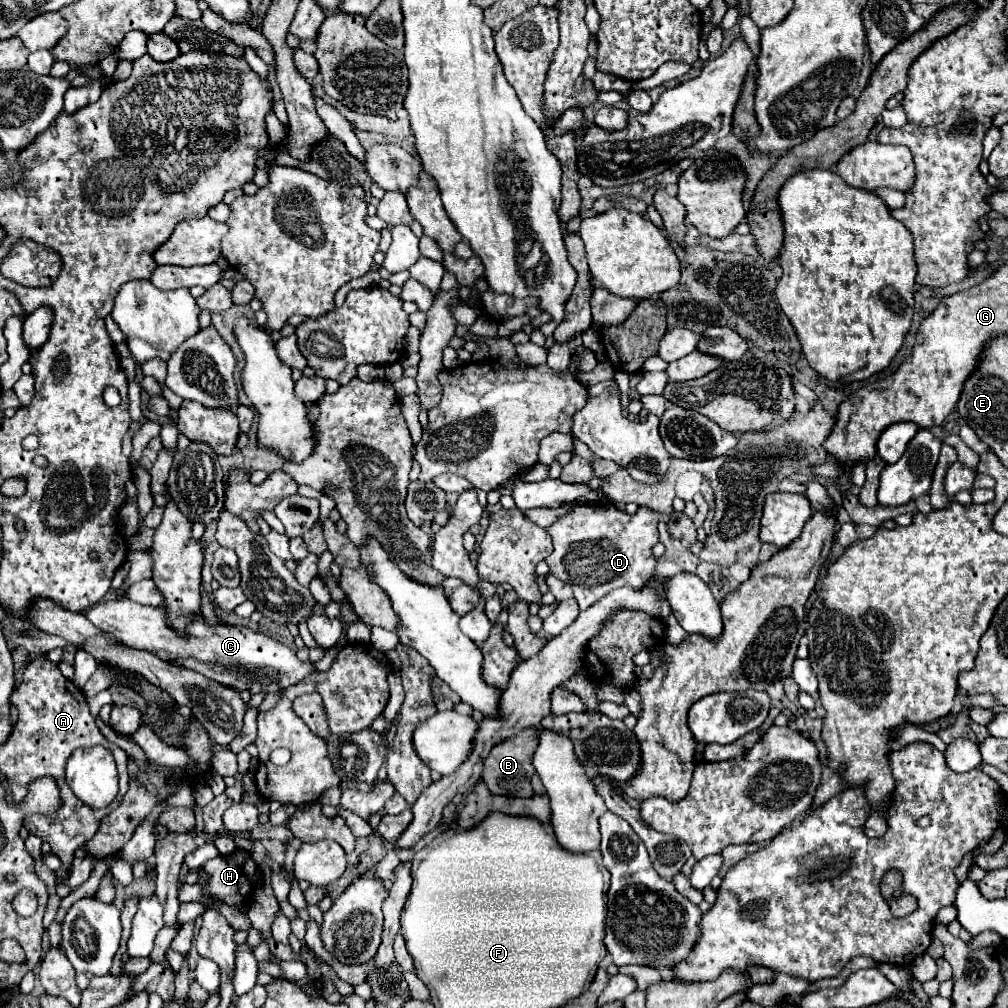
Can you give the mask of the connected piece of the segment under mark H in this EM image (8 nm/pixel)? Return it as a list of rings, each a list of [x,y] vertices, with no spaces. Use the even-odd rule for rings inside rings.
[[[234,848],[230,854],[226,856],[216,856],[208,862],[204,862],[202,866],[202,874],[208,878],[208,884],[184,884],[180,894],[178,894],[178,900],[180,902],[198,902],[198,904],[204,904],[208,906],[208,902],[216,902],[216,910],[228,920],[228,924],[240,932],[248,932],[250,930],[250,918],[248,918],[248,900],[250,900],[250,894],[252,894],[252,888],[256,886],[256,874],[258,874],[258,864],[252,860],[250,852],[244,850],[244,848]]]

